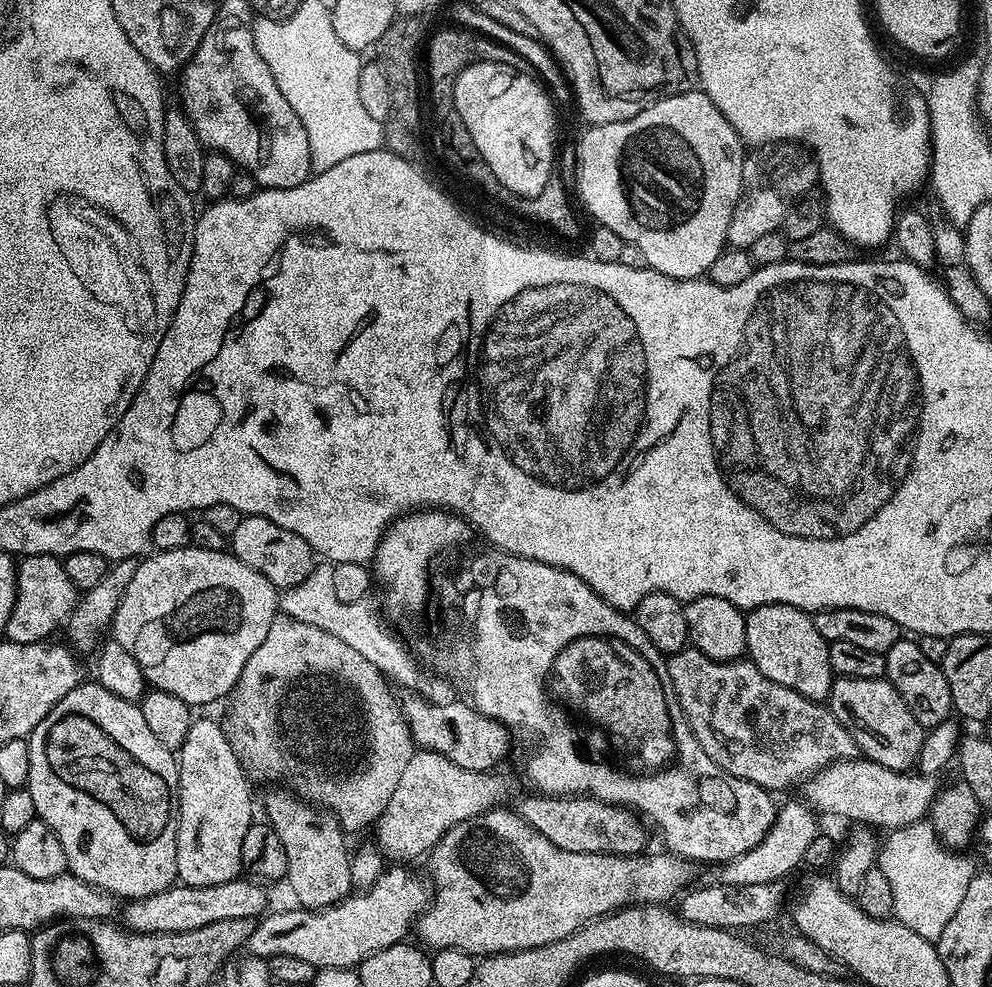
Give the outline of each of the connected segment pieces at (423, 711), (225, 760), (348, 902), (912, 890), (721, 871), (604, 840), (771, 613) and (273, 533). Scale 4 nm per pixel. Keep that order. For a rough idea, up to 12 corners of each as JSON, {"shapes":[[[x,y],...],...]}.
{"shapes":[[[405,695],[417,749],[471,772],[495,769],[509,729],[471,703]],[[193,719],[178,749],[176,874],[241,875],[250,778],[225,725]],[[408,866],[328,908],[259,917],[254,956],[355,969],[430,900]],[[931,821],[877,855],[893,917],[936,943],[976,868]],[[803,799],[781,803],[768,837],[715,869],[730,886],[783,881],[818,831]],[[524,796],[514,810],[574,853],[639,855],[643,821],[592,797]],[[789,604],[746,616],[747,659],[770,682],[827,701],[829,641]],[[241,515],[230,551],[277,590],[314,567],[305,540]]]}

